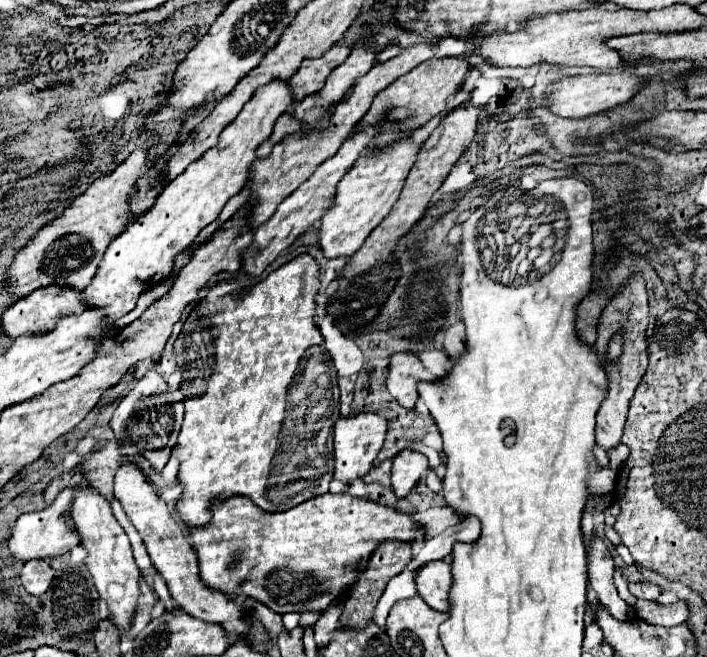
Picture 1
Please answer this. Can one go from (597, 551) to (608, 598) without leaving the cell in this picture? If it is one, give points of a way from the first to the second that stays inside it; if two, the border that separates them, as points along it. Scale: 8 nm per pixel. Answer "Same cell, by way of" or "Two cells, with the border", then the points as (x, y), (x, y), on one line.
Same cell, by way of (603, 575)

